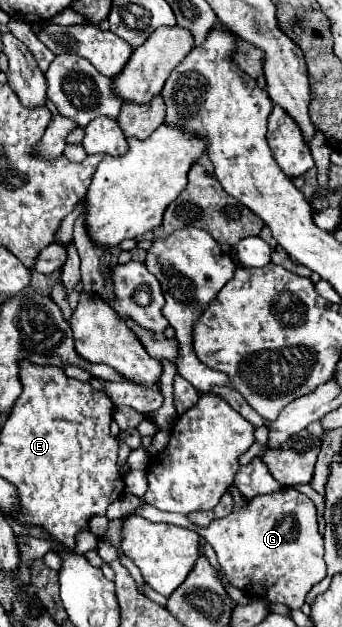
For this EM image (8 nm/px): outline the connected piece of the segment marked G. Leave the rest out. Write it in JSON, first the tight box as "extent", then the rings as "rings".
{"extent":[133,487,326,609],"rings":[[[230,487],[228,491],[234,499],[232,513],[222,519],[214,519],[206,528],[192,524],[185,515],[160,511],[146,503],[138,507],[133,515],[142,516],[152,522],[166,522],[196,531],[214,547],[220,563],[220,573],[228,579],[232,587],[244,591],[250,597],[262,597],[270,603],[282,603],[288,609],[300,609],[308,591],[326,577],[324,541],[318,529],[316,505],[306,495],[290,487],[282,487],[280,491],[268,495],[256,495],[254,499],[242,499],[242,493],[236,487]]]}

